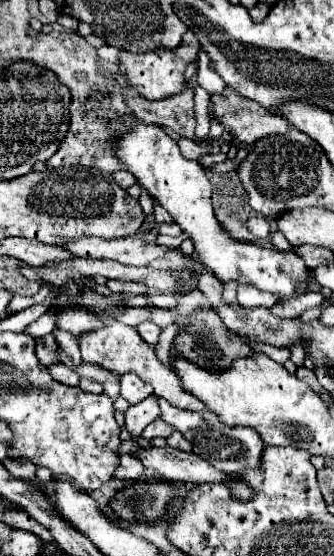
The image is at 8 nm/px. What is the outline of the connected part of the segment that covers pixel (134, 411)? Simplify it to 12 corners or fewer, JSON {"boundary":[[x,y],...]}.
{"boundary":[[154,395],[126,411],[126,427],[140,437],[144,427],[160,417]]}

